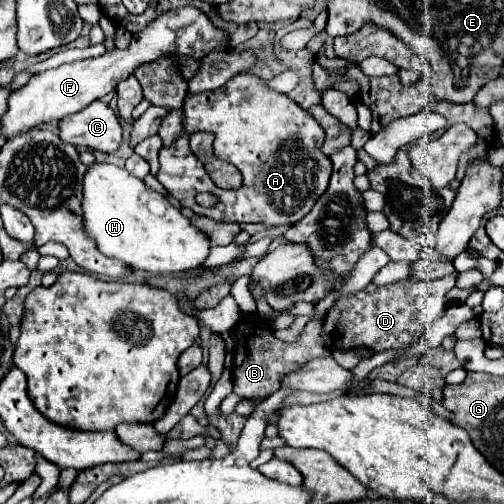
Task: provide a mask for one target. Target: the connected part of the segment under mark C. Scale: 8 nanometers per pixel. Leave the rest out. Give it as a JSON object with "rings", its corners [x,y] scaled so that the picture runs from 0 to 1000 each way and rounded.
{"rings":[[[200,198],[181,202],[169,218],[121,238],[121,278],[153,294],[228,302],[248,282],[244,250],[228,218]]]}

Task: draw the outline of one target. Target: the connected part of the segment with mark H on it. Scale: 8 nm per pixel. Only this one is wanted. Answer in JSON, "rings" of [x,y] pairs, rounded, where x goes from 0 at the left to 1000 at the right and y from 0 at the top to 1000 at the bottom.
{"rings":[[[216,321],[177,325],[165,353],[161,440],[169,464],[220,512],[292,540],[371,540],[395,532],[415,504],[415,476],[335,405],[296,377],[276,353]]]}

